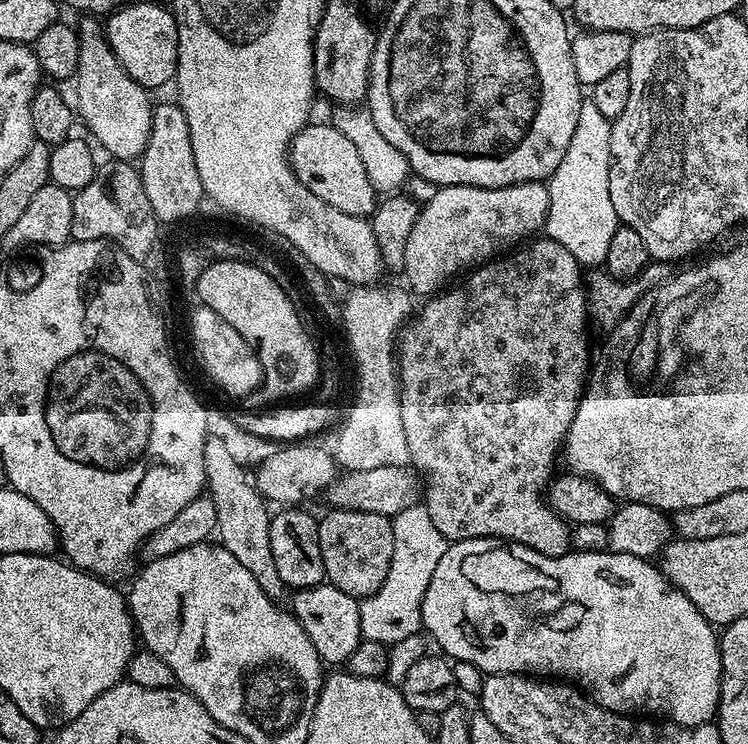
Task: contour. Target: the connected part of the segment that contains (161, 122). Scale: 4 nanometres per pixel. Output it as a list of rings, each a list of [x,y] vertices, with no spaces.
[[[157,103],[153,107],[150,138],[146,142],[146,150],[140,155],[138,161],[142,186],[146,190],[146,198],[150,198],[150,206],[161,225],[176,224],[179,220],[194,215],[200,200],[205,199],[202,178],[198,178],[198,166],[194,162],[194,146],[190,146],[190,126],[186,126],[186,114],[182,114],[179,103],[171,103]]]

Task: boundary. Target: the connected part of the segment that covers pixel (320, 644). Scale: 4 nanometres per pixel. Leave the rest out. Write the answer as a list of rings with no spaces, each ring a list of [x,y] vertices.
[[[327,582],[313,588],[301,588],[290,600],[292,615],[302,626],[302,630],[306,630],[310,642],[314,642],[314,650],[318,650],[321,661],[328,666],[347,665],[360,644],[362,637],[358,622],[359,609],[360,601],[350,594],[342,594],[342,590]]]

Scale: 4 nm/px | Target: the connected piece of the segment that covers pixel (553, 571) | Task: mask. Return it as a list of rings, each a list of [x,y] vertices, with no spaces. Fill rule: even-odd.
[[[475,536],[469,540],[449,543],[446,554],[434,569],[434,578],[426,586],[426,598],[422,598],[422,628],[432,635],[439,651],[445,657],[461,664],[478,666],[485,674],[527,674],[533,678],[555,678],[583,690],[588,699],[601,704],[606,710],[621,714],[647,714],[663,718],[683,728],[693,728],[709,723],[720,706],[720,642],[717,629],[701,614],[698,606],[682,594],[664,577],[663,572],[651,559],[643,560],[634,554],[607,552],[578,552],[570,550],[564,556],[547,556],[525,544],[514,544],[490,536]]]

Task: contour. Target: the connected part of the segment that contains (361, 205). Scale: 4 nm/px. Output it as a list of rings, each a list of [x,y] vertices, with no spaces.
[[[331,122],[305,124],[288,148],[288,163],[295,170],[298,182],[302,182],[306,190],[318,194],[322,202],[346,214],[365,218],[376,211],[378,193],[374,186],[370,186],[370,178],[362,167],[362,157],[354,142],[350,142],[350,138],[346,138],[346,134],[342,134],[342,130],[335,128]]]

